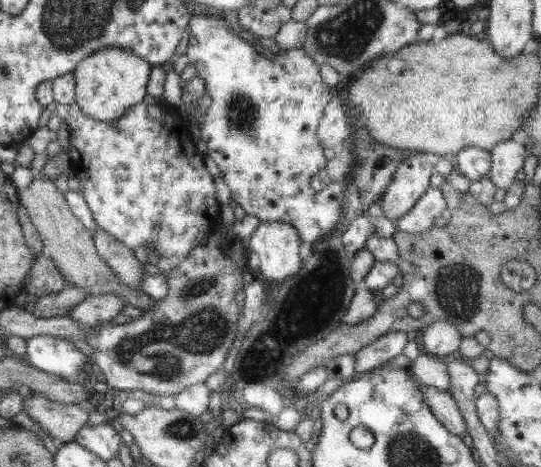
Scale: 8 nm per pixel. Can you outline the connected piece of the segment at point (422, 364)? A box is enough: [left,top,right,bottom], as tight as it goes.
[409,352,450,392]

